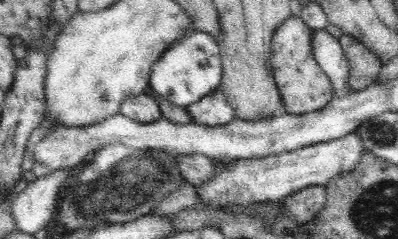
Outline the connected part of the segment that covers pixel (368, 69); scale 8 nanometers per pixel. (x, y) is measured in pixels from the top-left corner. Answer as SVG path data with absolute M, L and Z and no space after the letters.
M342 34L339 40L344 53L348 56L349 69L346 80L350 90L364 90L364 87L375 83L381 72L382 60L352 35Z

